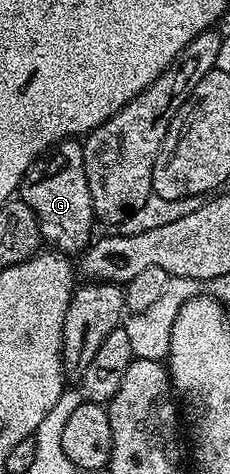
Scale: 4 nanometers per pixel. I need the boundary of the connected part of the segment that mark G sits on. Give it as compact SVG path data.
M65 139L52 146L42 157L36 158L35 165L29 169L18 190L19 200L24 201L34 211L38 219L40 236L45 246L65 255L83 254L93 240L92 221L97 220L96 212L90 199L90 183L86 183L84 170L84 146L79 140Z

